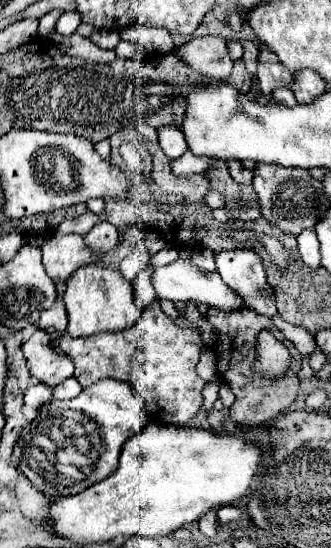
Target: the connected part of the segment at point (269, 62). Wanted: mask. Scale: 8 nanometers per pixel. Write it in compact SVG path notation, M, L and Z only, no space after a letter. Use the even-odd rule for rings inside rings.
M259 44L259 58L257 58L257 62L259 62L259 66L257 66L259 86L261 86L261 90L267 96L271 94L273 88L291 86L293 84L293 72L289 72L265 44Z

